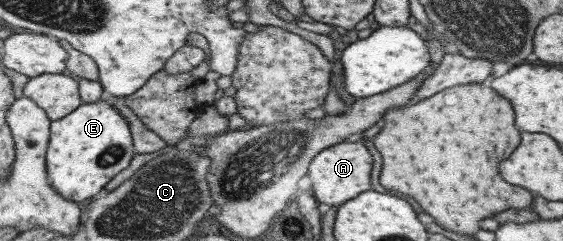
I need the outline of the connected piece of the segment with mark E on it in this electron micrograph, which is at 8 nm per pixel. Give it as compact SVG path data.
M106 98L81 104L64 118L49 124L49 141L44 155L46 180L58 194L81 206L92 197L101 194L104 185L125 169L134 155L129 125L117 111L117 102L114 98Z

